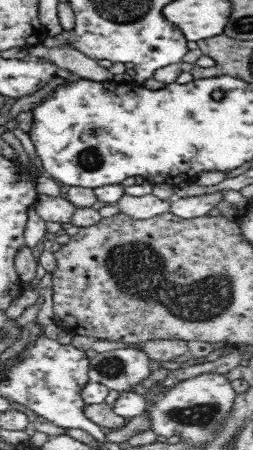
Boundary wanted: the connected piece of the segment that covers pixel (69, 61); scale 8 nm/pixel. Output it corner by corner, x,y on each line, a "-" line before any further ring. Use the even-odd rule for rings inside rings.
37,44
28,51
30,58
37,60
48,59
57,68
65,69
84,80
110,82
114,78
114,75
109,72
109,69
99,66
98,61
84,56
82,52
71,46
46,48
45,44

